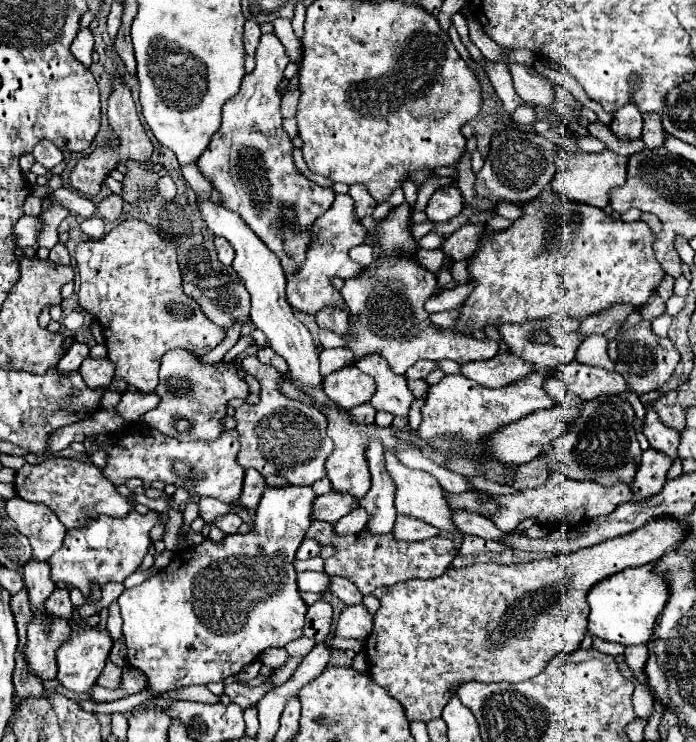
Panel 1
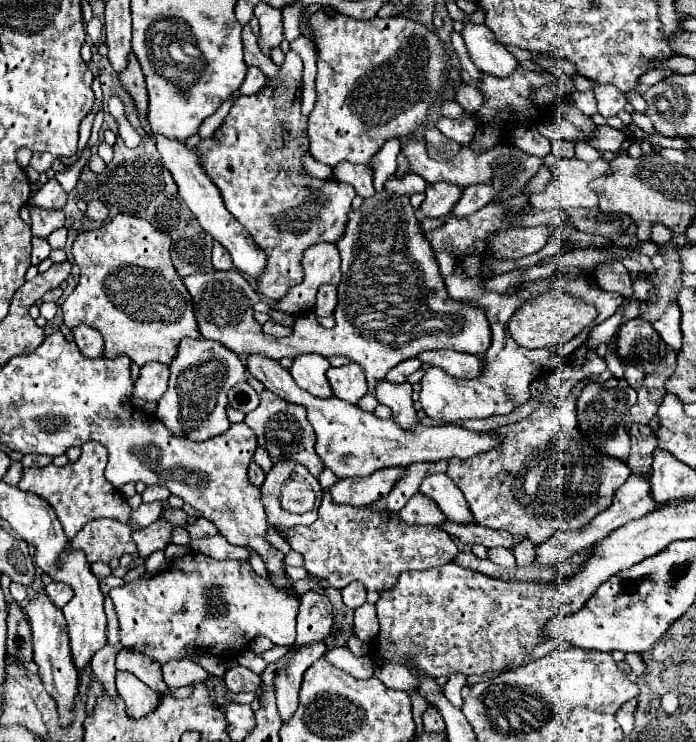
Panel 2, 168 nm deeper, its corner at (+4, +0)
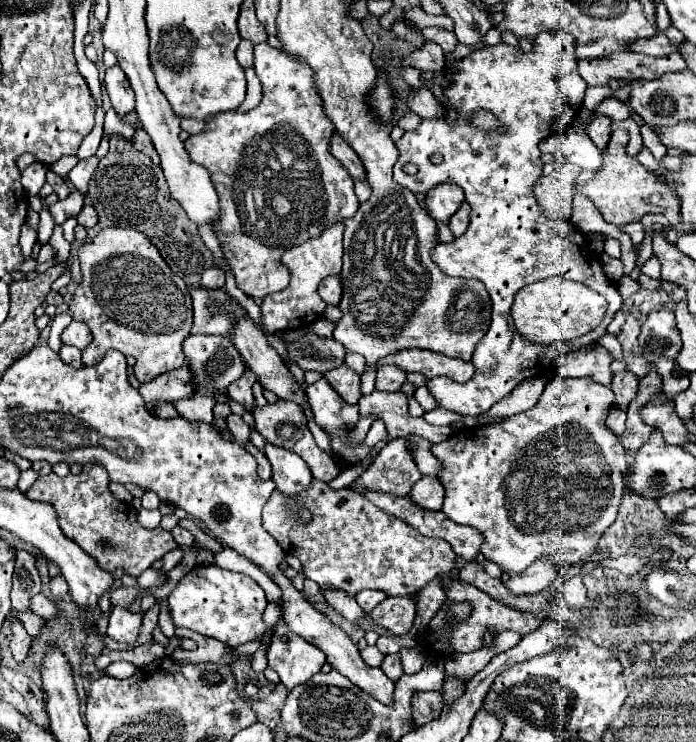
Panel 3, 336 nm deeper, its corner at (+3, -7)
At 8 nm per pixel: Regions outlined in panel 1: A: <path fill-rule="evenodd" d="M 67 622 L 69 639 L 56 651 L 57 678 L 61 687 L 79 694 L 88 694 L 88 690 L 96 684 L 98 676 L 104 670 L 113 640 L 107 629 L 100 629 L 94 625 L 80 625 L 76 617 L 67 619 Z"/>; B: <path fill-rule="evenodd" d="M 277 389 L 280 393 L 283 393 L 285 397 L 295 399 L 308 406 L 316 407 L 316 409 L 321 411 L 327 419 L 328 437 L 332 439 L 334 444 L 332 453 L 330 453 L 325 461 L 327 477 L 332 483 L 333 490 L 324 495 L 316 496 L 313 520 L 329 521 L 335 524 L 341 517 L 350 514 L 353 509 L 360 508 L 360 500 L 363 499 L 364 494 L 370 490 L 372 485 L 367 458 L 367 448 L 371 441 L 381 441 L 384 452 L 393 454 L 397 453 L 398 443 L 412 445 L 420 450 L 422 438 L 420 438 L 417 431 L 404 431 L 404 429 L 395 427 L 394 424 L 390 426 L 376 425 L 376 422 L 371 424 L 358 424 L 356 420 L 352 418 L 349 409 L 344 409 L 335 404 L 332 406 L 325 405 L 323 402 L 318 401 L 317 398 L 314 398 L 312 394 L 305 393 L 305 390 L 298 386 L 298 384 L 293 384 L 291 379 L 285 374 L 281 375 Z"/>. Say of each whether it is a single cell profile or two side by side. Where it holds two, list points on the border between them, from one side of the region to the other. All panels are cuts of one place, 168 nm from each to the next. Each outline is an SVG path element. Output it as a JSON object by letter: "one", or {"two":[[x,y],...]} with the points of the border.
{"A":"one","B":{"two":[[333,490],[339,489],[342,492],[352,493],[359,500]]}}

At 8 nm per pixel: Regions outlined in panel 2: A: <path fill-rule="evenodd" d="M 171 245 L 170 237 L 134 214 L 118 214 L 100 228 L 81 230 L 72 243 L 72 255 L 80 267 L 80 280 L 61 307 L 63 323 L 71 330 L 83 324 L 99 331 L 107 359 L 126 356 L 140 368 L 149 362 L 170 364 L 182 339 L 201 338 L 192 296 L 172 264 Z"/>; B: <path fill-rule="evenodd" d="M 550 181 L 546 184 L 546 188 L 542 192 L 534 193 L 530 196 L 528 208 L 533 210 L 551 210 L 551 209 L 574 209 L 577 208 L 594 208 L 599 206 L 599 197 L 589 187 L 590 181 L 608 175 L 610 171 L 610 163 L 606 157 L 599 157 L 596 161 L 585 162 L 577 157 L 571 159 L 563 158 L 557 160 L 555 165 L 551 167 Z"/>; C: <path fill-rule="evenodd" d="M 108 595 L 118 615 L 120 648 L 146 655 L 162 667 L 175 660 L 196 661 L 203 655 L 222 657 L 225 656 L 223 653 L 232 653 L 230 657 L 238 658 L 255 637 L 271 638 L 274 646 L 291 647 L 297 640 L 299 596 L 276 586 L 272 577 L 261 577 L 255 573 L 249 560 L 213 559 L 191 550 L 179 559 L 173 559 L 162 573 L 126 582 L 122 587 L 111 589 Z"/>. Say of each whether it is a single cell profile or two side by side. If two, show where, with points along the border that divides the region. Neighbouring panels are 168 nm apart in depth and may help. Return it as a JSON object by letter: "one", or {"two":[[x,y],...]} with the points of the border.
{"A":"one","B":"one","C":"one"}

